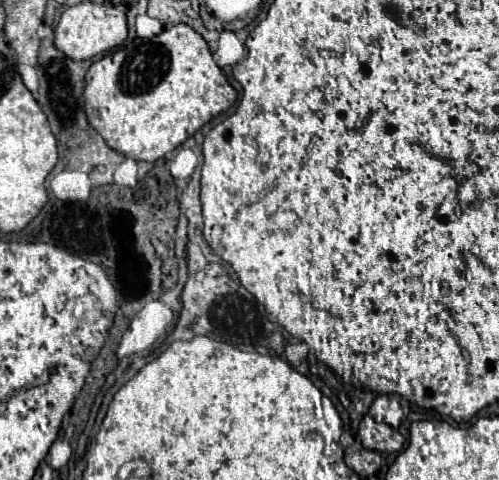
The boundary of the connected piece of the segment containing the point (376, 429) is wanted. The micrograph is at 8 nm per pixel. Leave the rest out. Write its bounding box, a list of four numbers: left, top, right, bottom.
[359,416,405,452]

